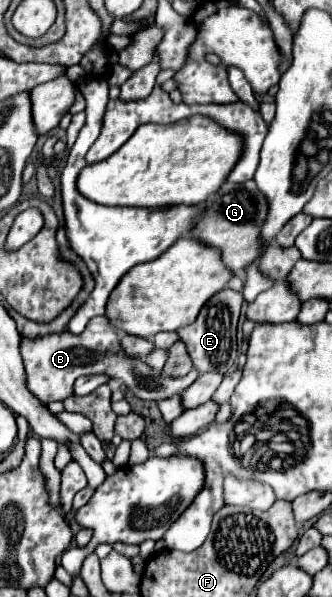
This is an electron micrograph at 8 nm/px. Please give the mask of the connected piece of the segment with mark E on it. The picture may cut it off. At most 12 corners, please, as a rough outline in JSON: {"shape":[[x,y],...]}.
{"shape":[[217,291],[179,329],[199,373],[237,363],[241,293]]}

